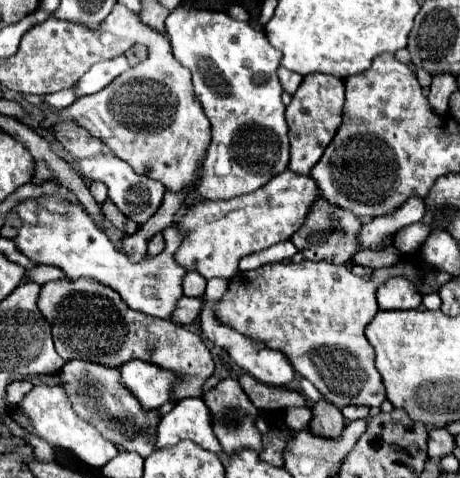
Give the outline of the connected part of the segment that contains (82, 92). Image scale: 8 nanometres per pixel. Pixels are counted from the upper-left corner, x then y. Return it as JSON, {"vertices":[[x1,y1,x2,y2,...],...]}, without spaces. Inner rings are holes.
{"vertices":[[117,56,117,58,105,60,105,62,93,64,79,78,79,82,73,86,75,98,83,98,83,96,89,96,89,94,95,94,95,92,103,90,109,82,113,82,125,70,127,70,127,58,125,56]]}

